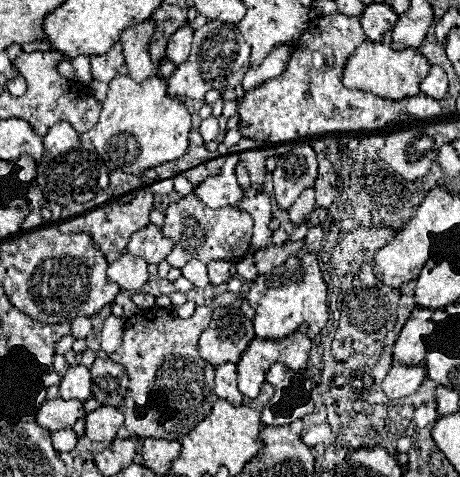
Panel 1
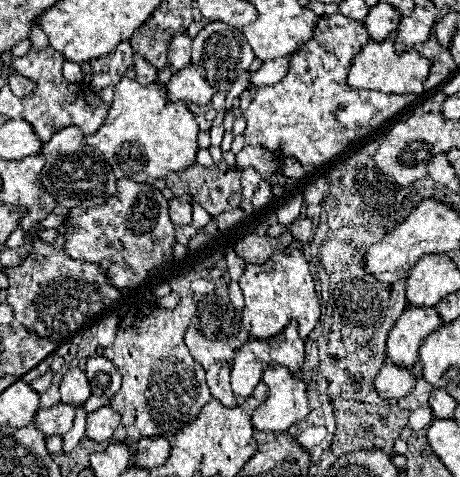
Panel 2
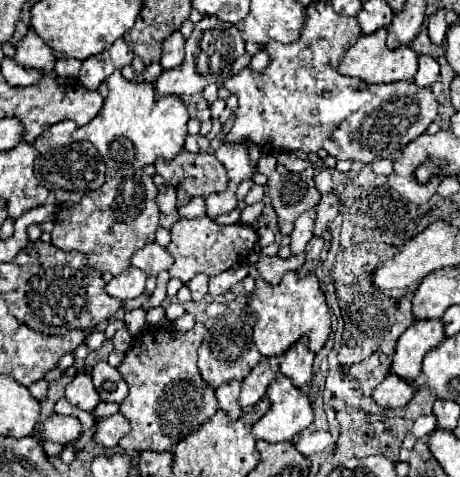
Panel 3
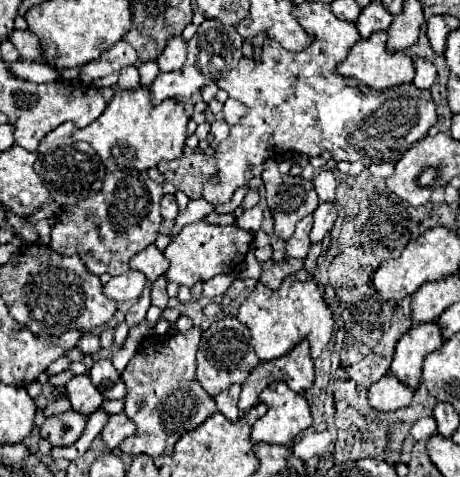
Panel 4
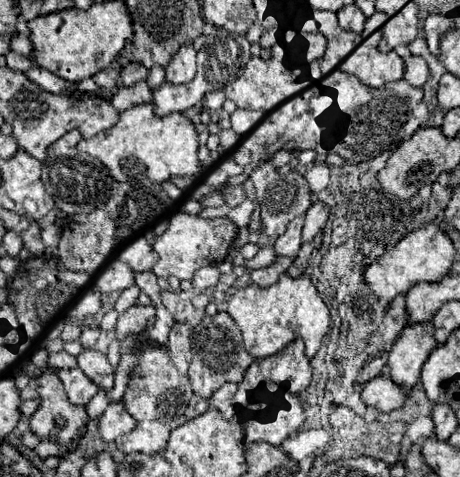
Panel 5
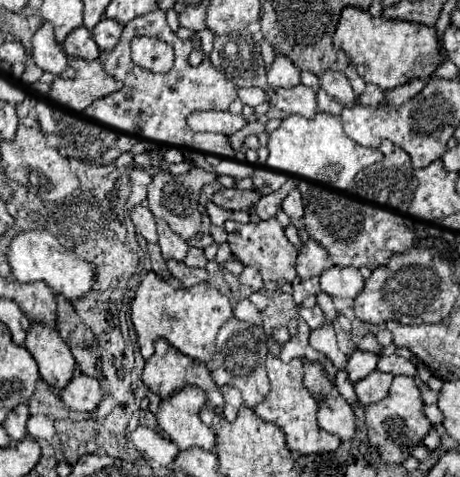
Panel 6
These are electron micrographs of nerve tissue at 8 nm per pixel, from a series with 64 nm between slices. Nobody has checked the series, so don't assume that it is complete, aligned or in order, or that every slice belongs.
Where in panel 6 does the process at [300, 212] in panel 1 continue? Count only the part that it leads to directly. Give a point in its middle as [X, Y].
[173, 248]

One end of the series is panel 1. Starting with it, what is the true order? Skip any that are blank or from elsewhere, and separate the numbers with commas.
1, 2, 3, 4, 5, 6

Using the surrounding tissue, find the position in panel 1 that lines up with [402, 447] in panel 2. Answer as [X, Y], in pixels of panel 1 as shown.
[404, 446]

